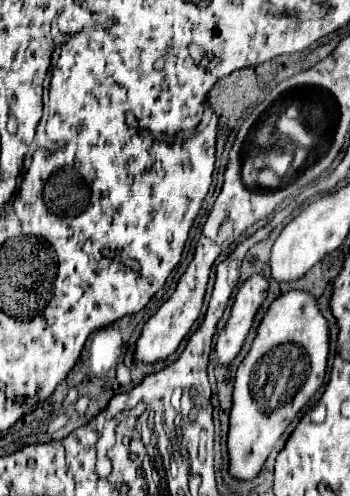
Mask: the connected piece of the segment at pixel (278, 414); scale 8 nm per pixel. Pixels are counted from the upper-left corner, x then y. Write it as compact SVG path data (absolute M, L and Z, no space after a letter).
M308 292L280 294L258 324L250 352L242 360L232 394L228 432L228 472L236 480L254 480L276 440L326 376L328 324Z

